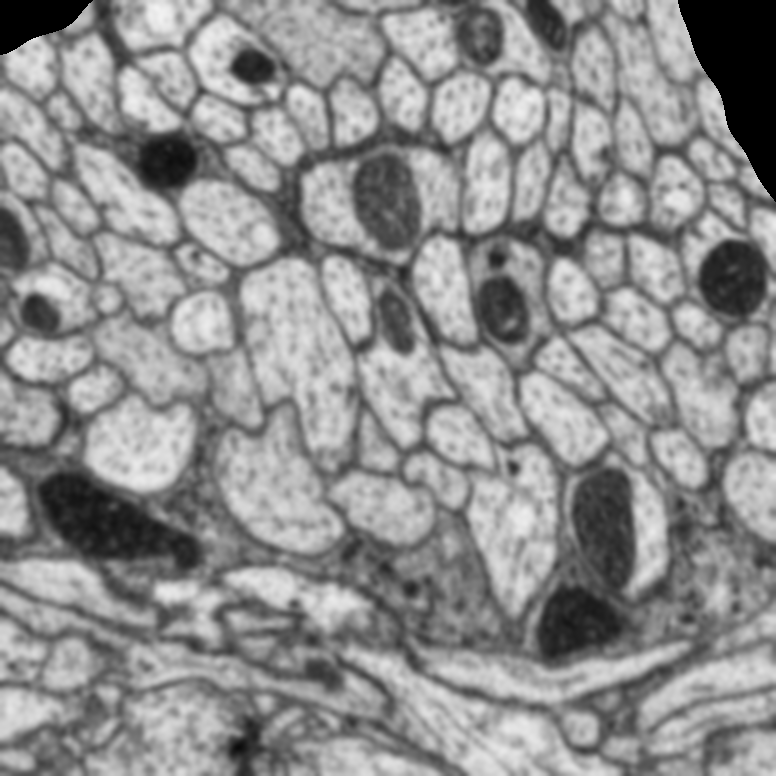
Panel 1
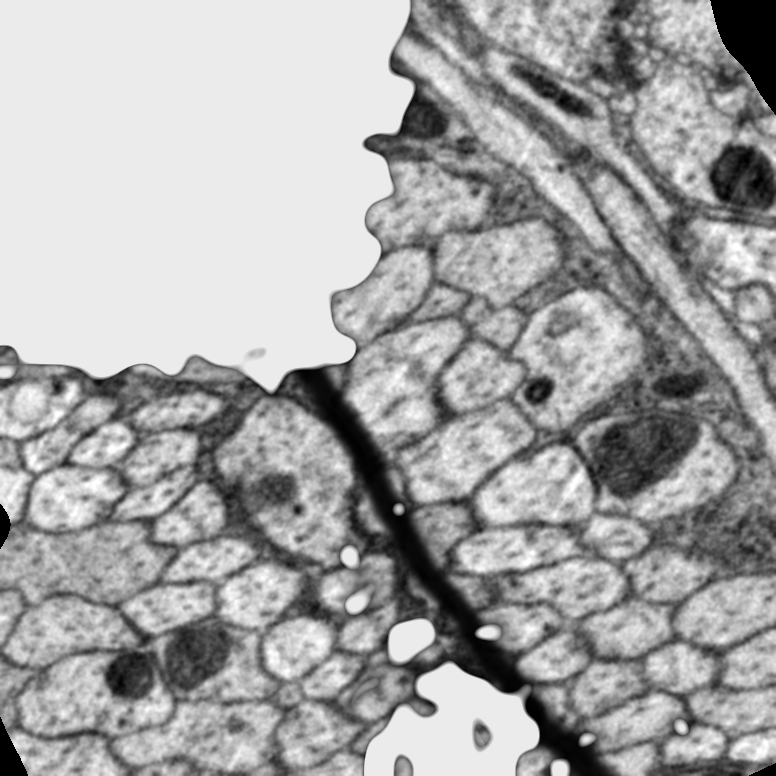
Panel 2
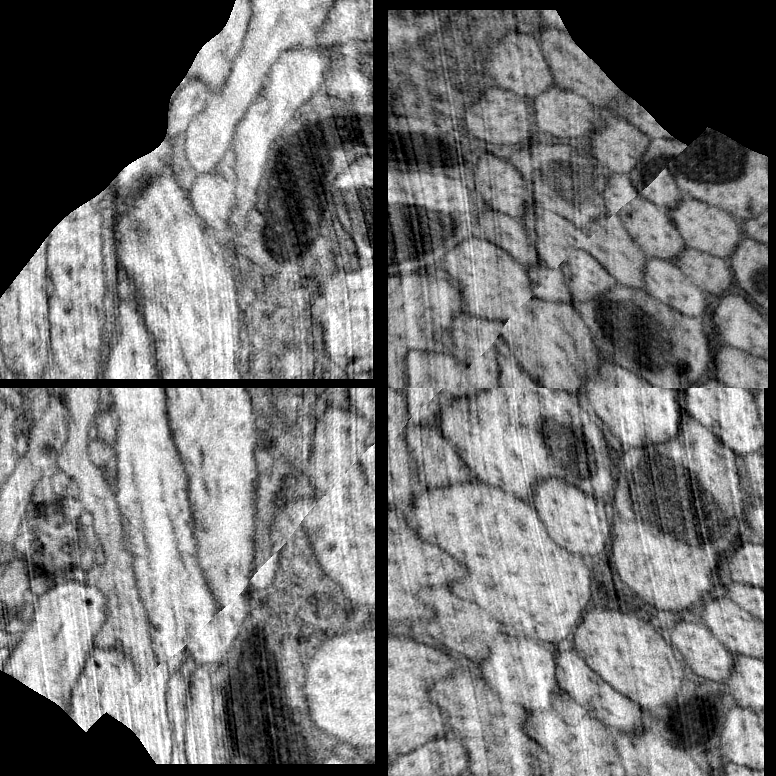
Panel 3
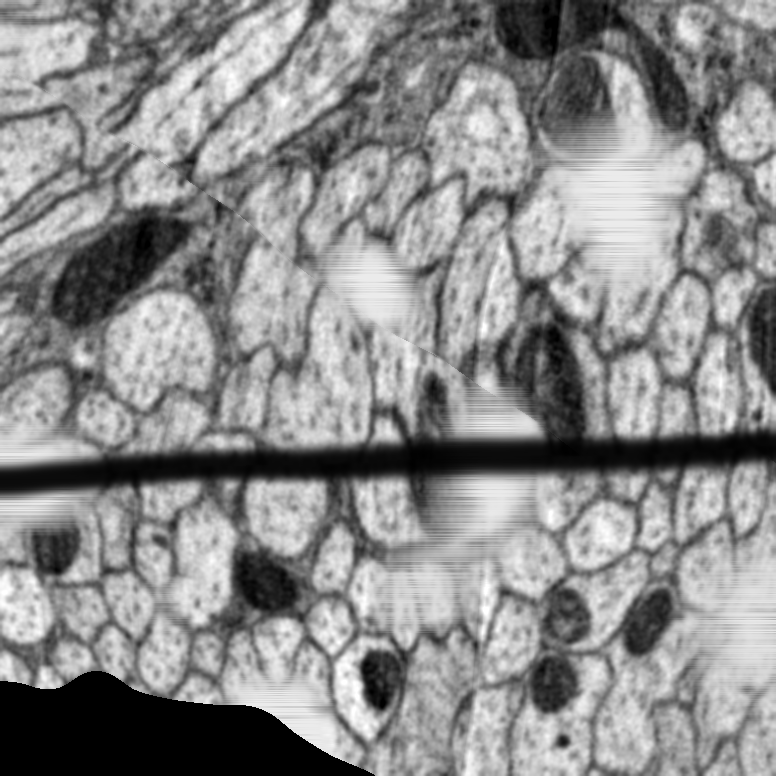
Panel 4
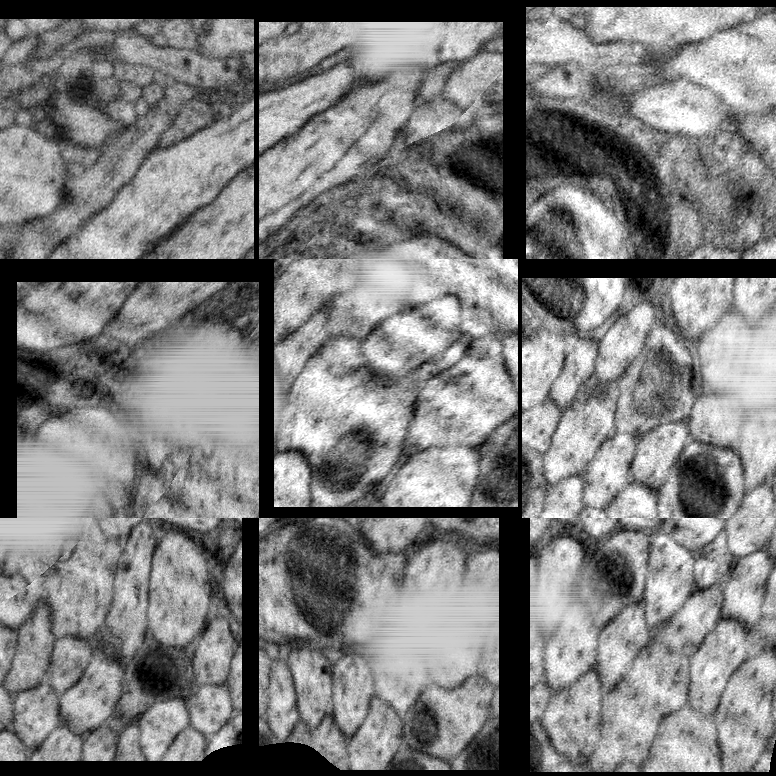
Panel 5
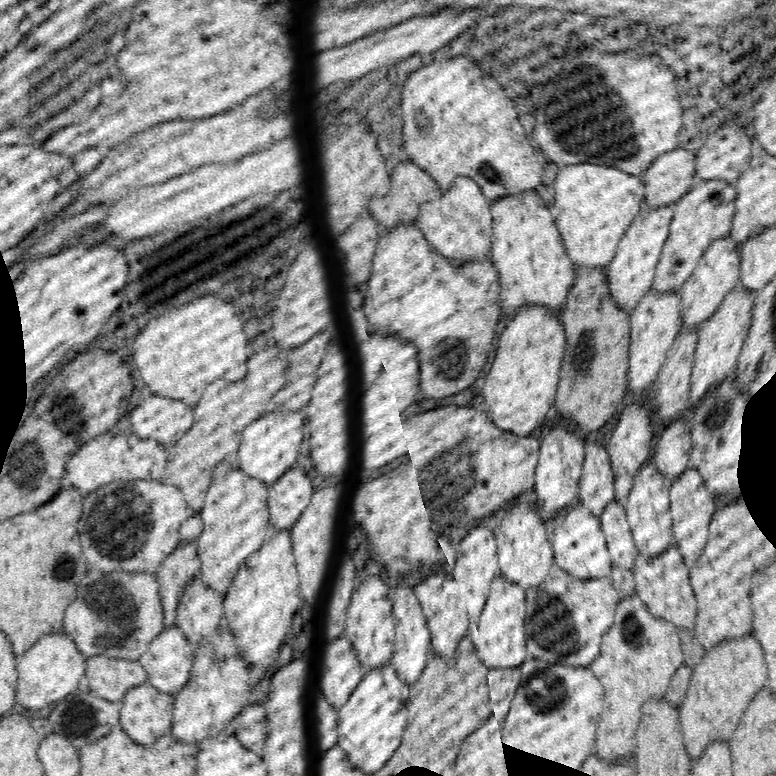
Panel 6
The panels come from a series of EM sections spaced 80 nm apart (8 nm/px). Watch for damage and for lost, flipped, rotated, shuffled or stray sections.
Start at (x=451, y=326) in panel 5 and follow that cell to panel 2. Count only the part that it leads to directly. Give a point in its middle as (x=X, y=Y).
(x=476, y=377)

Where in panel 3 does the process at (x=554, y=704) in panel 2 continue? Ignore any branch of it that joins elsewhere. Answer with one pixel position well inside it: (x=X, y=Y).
(x=709, y=155)

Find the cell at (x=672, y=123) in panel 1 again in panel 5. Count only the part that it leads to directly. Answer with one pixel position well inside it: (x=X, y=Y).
(x=657, y=685)

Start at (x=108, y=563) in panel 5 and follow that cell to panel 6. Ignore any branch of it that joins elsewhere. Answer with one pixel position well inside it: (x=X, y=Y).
(x=236, y=520)

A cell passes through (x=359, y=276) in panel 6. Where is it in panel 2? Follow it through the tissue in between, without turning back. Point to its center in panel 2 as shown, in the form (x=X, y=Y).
(x=442, y=301)

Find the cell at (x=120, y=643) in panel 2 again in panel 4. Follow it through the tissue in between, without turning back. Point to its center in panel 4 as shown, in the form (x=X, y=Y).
(x=480, y=744)

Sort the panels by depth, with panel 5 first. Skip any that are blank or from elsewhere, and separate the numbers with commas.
5, 3, 4, 1, 6, 2

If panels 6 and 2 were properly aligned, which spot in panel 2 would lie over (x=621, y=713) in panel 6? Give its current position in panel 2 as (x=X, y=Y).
(x=147, y=748)

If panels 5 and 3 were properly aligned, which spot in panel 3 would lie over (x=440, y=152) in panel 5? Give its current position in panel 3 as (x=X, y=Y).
(x=266, y=251)

